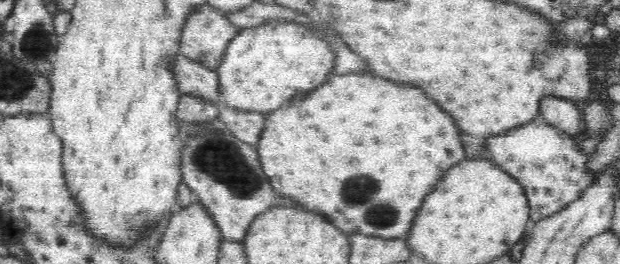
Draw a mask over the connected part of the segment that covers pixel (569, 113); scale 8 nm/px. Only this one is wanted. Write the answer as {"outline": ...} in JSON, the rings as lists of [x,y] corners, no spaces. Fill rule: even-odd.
{"outline":[[[544,97],[540,101],[539,113],[550,127],[572,138],[581,136],[581,113],[572,101],[558,99],[557,97]]]}

